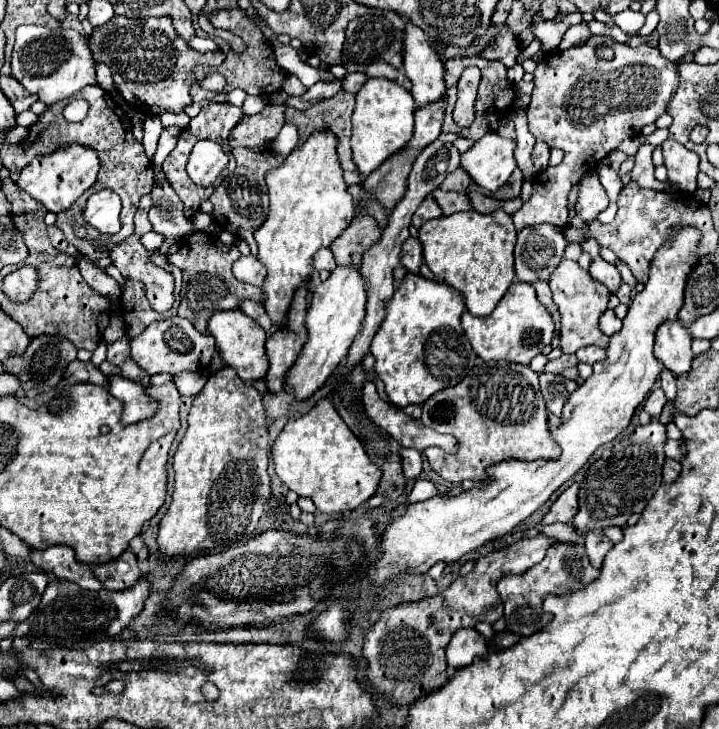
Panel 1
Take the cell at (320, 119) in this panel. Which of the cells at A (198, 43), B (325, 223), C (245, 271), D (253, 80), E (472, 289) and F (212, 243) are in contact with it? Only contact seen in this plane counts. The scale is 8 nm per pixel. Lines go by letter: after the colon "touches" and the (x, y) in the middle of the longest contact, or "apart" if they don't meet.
A: apart
B: touches (336, 146)
C: apart
D: apart
E: apart
F: apart

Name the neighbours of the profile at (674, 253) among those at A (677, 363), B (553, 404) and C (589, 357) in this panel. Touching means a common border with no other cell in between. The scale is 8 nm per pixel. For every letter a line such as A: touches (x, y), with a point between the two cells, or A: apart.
A: touches (654, 342)
B: touches (566, 400)
C: touches (602, 359)

